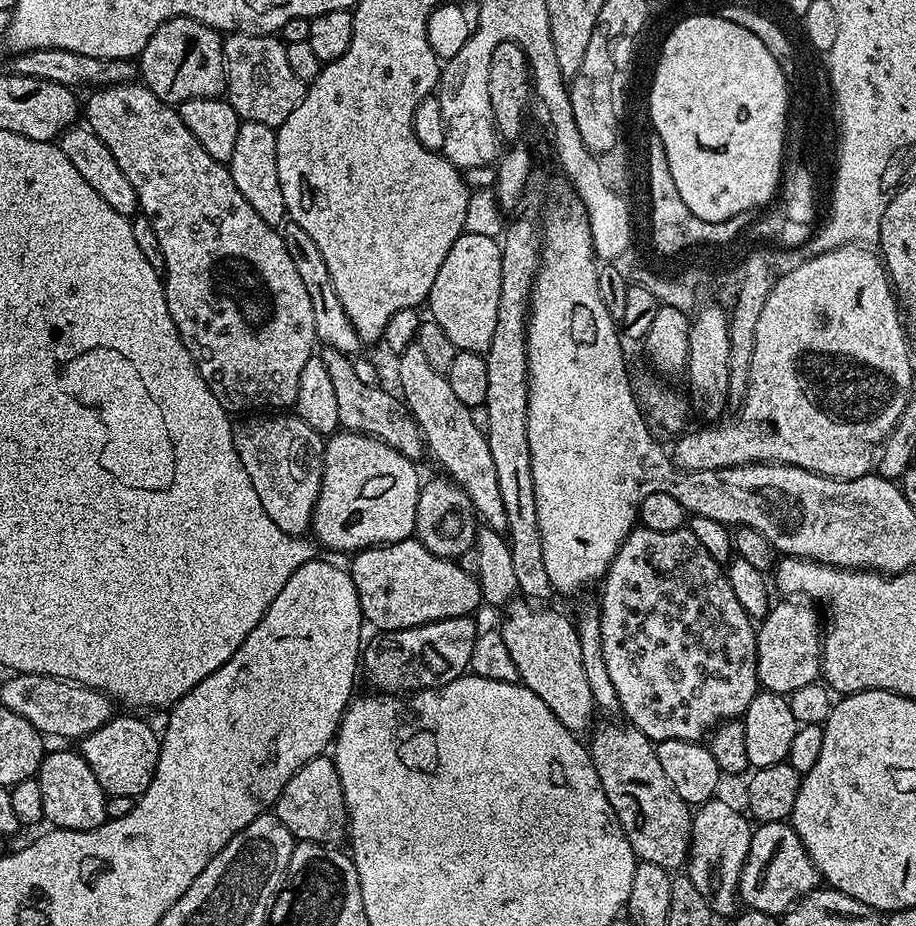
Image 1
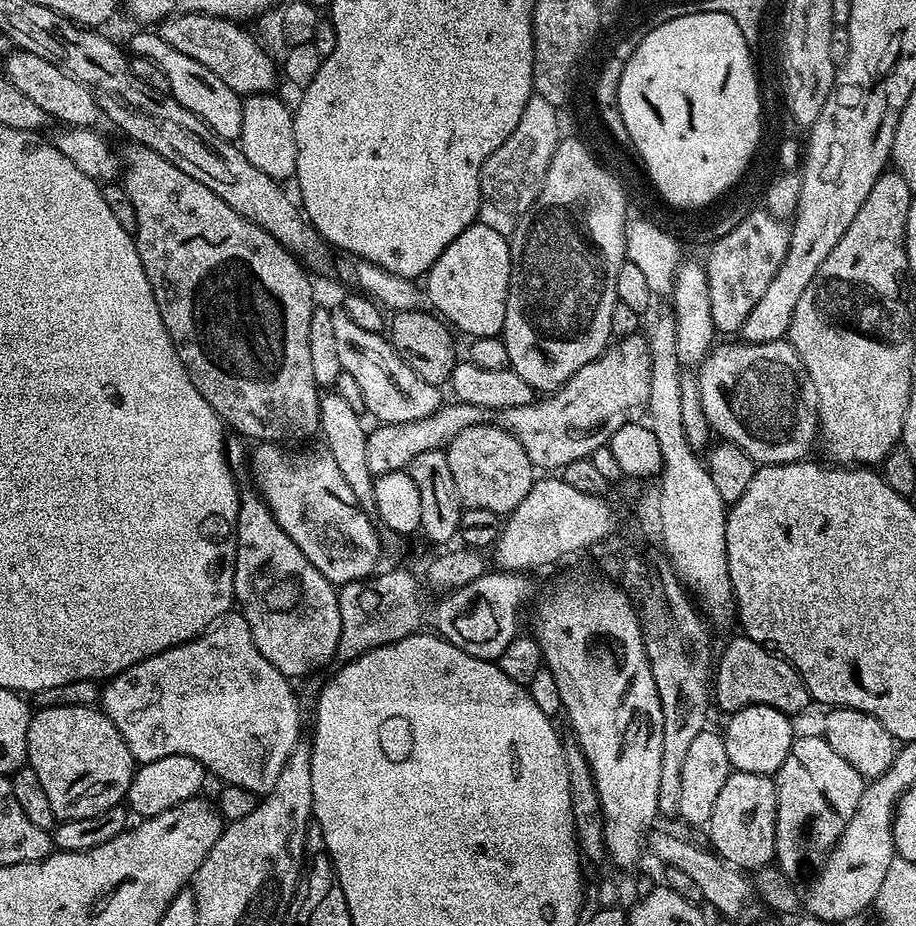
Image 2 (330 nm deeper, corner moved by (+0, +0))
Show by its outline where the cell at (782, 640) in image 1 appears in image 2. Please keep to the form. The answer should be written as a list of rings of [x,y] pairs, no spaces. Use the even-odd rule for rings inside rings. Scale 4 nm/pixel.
[[[743,634],[737,636],[737,640],[732,640],[725,646],[721,656],[719,653],[714,664],[715,707],[717,704],[724,714],[731,714],[751,704],[761,704],[774,706],[774,710],[795,714],[810,704],[802,678],[783,656]]]

